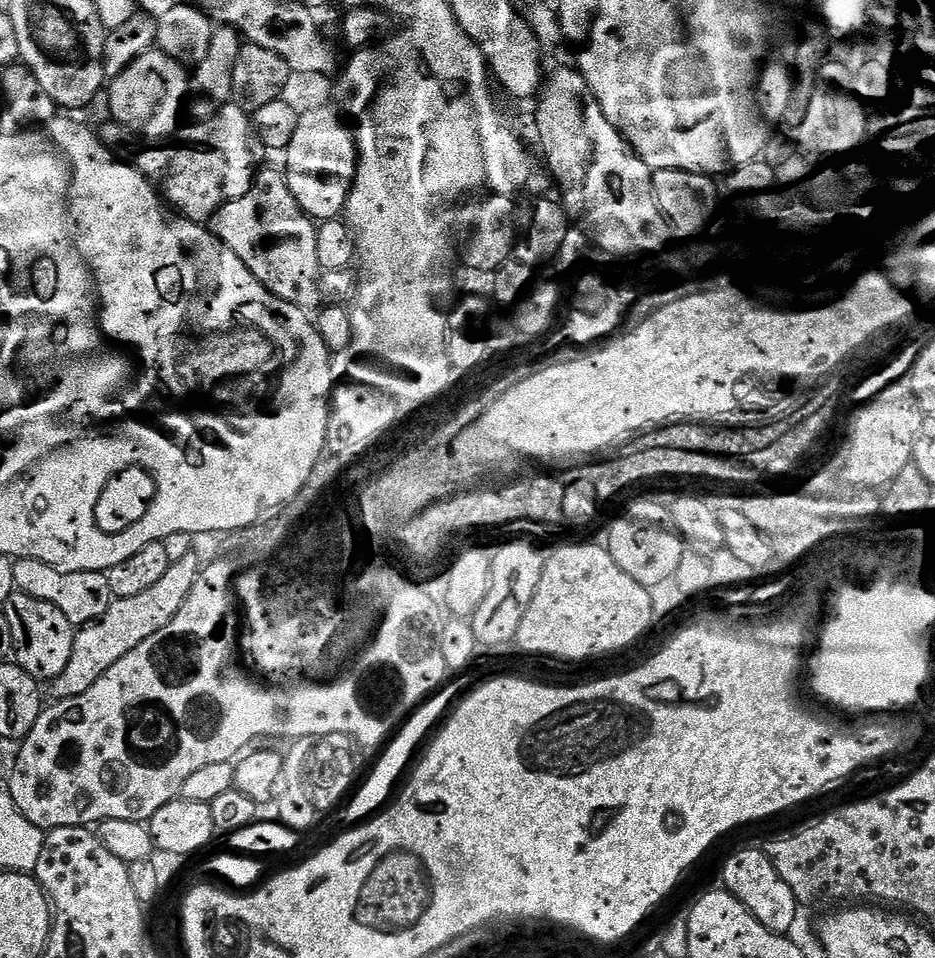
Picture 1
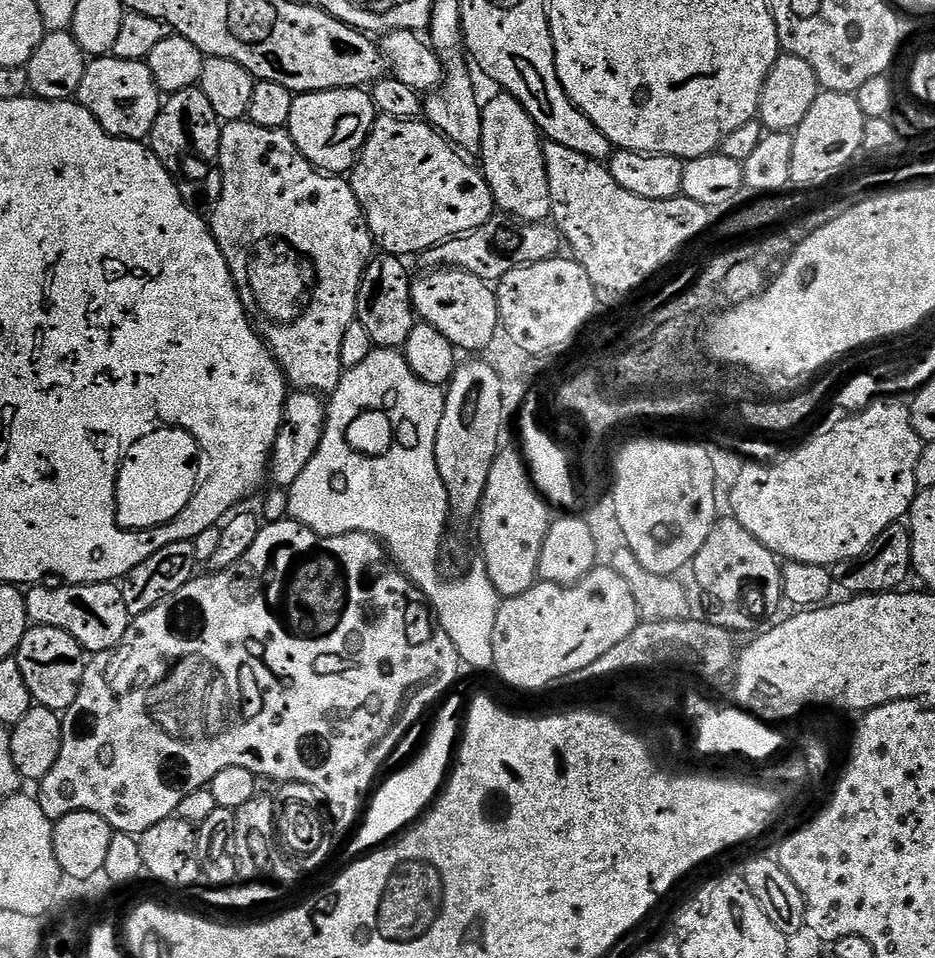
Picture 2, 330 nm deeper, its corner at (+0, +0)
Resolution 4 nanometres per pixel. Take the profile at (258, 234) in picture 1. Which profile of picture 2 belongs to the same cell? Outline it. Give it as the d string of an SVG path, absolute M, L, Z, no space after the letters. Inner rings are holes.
M229 120L220 129L220 155L218 157L218 171L222 178L222 194L215 201L216 208L210 215L212 237L218 242L222 254L228 263L228 271L232 273L232 281L240 291L240 301L246 310L257 332L264 337L272 350L273 356L284 372L284 379L293 389L317 394L331 394L336 389L342 373L342 338L346 335L346 326L350 326L356 319L356 299L358 286L362 282L362 274L374 255L374 241L372 232L360 209L358 198L354 194L351 183L343 175L325 174L315 168L310 161L298 150L292 141L292 135L283 128L267 128L253 124L251 120Z

